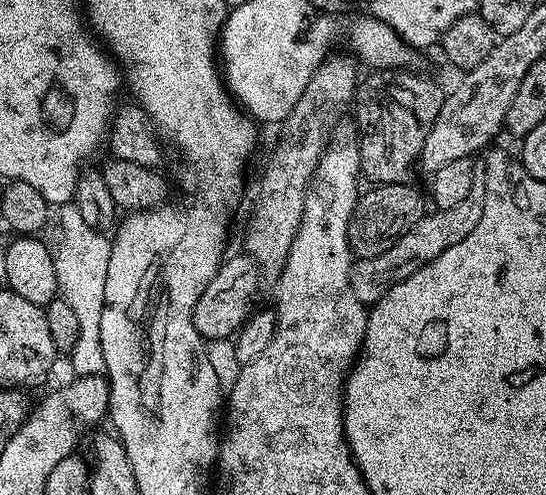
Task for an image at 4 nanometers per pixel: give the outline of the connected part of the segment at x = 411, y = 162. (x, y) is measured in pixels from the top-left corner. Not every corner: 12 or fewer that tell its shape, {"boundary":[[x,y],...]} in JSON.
{"boundary":[[381,69],[356,86],[360,171],[411,182],[446,96]]}

